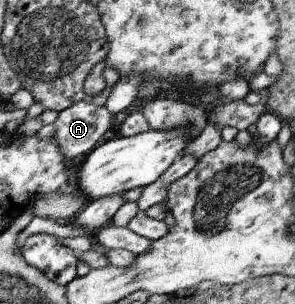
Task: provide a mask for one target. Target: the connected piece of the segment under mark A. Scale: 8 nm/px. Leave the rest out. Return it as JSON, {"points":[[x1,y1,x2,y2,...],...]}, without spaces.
{"points":[[77,102,55,120,57,146,65,158,76,159,95,150,105,134,114,131,114,116,104,105]]}

